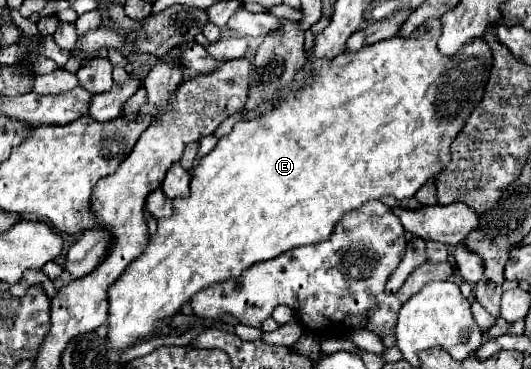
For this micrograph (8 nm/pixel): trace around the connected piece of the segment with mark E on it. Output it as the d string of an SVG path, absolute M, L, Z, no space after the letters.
M428 19L408 39L402 39L396 35L392 39L368 45L356 53L342 53L340 57L332 61L324 61L324 65L320 65L320 73L316 73L316 81L312 81L312 85L304 85L304 93L300 93L300 97L292 97L292 101L284 101L284 105L278 105L278 109L272 109L272 113L264 113L264 117L238 121L228 135L218 139L218 145L198 163L194 177L190 181L190 195L182 199L180 197L174 199L174 215L158 221L158 231L150 237L150 243L144 249L144 253L136 261L132 261L132 265L128 265L128 269L120 275L120 279L108 289L108 321L106 321L108 335L106 339L110 347L122 353L124 349L136 345L138 341L154 337L158 333L158 323L182 311L182 307L188 305L200 289L208 289L228 279L240 279L240 275L252 265L274 259L290 251L292 247L326 241L334 233L334 227L344 213L356 211L364 203L378 201L384 195L392 195L396 199L414 197L414 193L428 179L436 177L436 173L440 173L440 169L448 165L450 143L462 131L472 109L478 105L484 93L484 85L488 81L490 67L492 67L492 53L484 39L478 37L476 41L470 41L468 45L464 45L464 49L460 49L460 53L456 53L456 57L444 57L436 49L436 37L440 37L440 21Z

